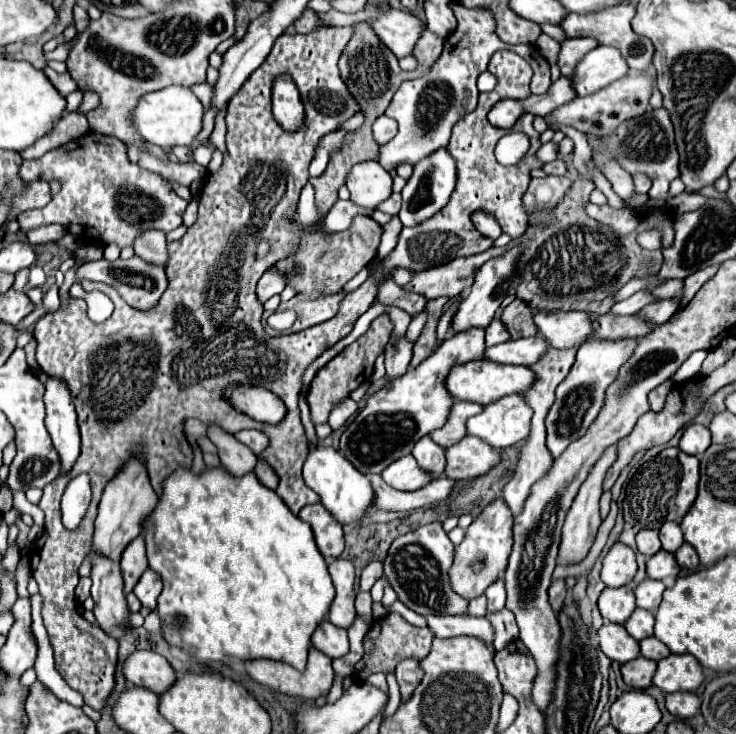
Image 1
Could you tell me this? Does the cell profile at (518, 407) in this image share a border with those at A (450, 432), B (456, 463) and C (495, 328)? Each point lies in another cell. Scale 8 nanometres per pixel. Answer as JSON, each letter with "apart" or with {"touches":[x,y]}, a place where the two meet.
{"A":{"touches":[469,418]},"B":{"touches":[484,441]},"C":"apart"}

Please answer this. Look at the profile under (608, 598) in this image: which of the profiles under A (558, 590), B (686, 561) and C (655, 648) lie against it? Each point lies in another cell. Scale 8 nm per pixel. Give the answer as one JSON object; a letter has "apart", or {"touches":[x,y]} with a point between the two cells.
{"A":"apart","B":"apart","C":"apart"}

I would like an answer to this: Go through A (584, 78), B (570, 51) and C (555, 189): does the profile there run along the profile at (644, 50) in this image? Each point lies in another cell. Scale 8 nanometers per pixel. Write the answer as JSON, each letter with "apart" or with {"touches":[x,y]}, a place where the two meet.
{"A":{"touches":[619,51]},"B":{"touches":[584,37]},"C":"apart"}

